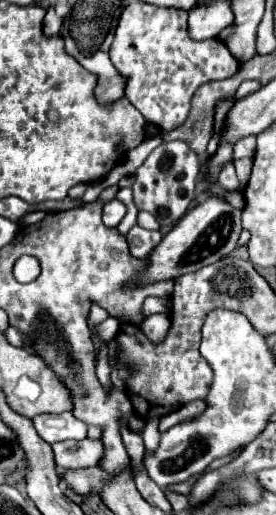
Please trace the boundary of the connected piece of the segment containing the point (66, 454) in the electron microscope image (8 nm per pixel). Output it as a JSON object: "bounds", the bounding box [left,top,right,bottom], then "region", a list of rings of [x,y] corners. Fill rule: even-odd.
{"bounds":[52,440,104,468],"region":[[[66,440],[66,442],[56,442],[52,444],[52,452],[54,452],[54,460],[58,468],[90,468],[96,466],[100,460],[104,446],[100,444],[100,440]]]}

